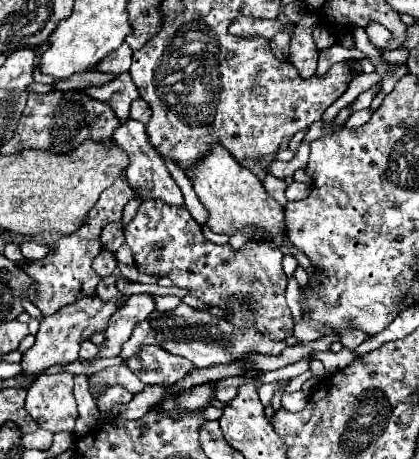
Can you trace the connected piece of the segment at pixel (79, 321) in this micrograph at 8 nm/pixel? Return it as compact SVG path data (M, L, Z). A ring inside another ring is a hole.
M86 297L86 299L80 299L72 305L60 307L52 315L44 315L42 321L40 321L40 331L36 335L36 343L22 355L22 361L20 361L22 373L20 373L20 377L28 379L28 381L34 381L38 375L42 375L52 365L76 361L80 341L90 339L90 335L94 331L104 331L110 315L116 309L118 309L118 305L114 305L114 303L102 303L100 299L94 299L94 303L90 303L90 299Z

